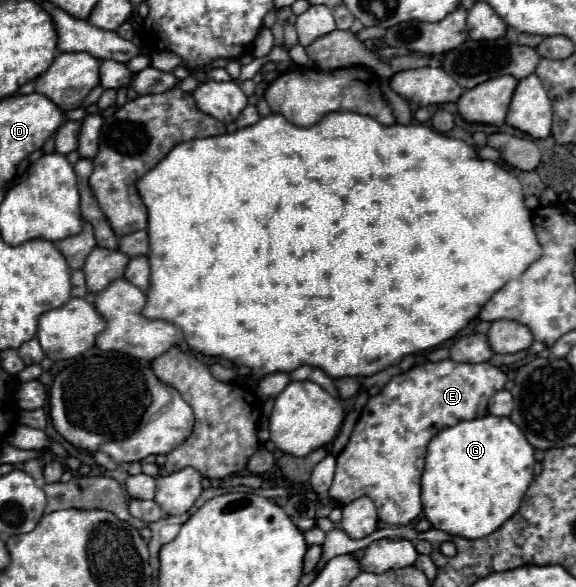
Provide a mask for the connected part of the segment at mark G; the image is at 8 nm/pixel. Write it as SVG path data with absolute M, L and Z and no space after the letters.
M484 416L438 432L426 454L422 474L424 516L432 528L468 540L484 538L512 518L534 480L534 448L510 420Z

